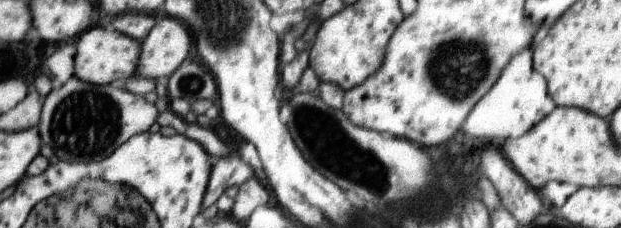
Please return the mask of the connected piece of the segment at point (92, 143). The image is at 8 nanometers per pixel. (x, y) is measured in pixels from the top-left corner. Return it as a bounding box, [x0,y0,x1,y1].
[39,76,161,163]

